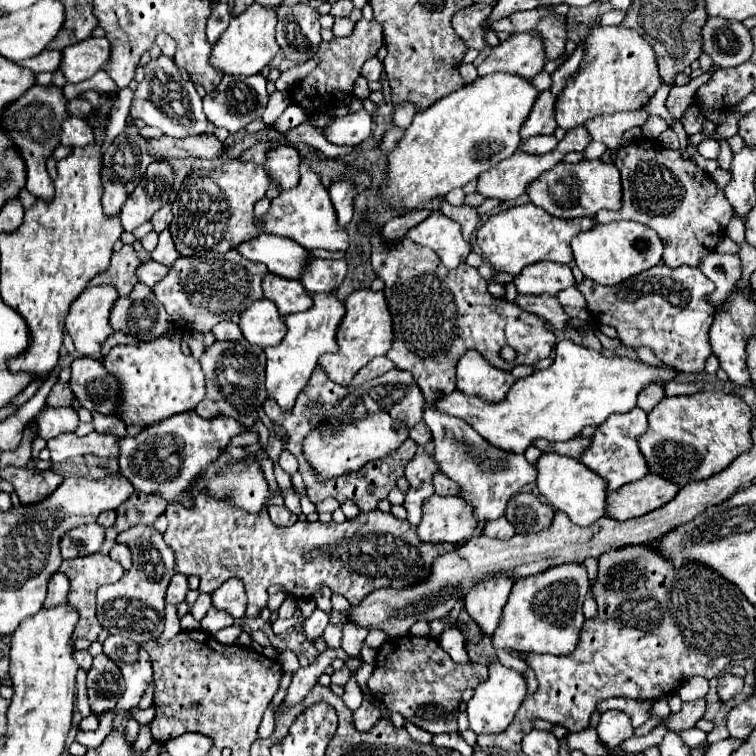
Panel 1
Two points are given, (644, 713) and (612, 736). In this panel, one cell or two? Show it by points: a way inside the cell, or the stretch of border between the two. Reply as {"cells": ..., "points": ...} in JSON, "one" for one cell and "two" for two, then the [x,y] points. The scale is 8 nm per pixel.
{"cells":"two","points":[[602,712],[606,712],[609,710],[625,711],[631,717],[632,725],[635,728]]}

